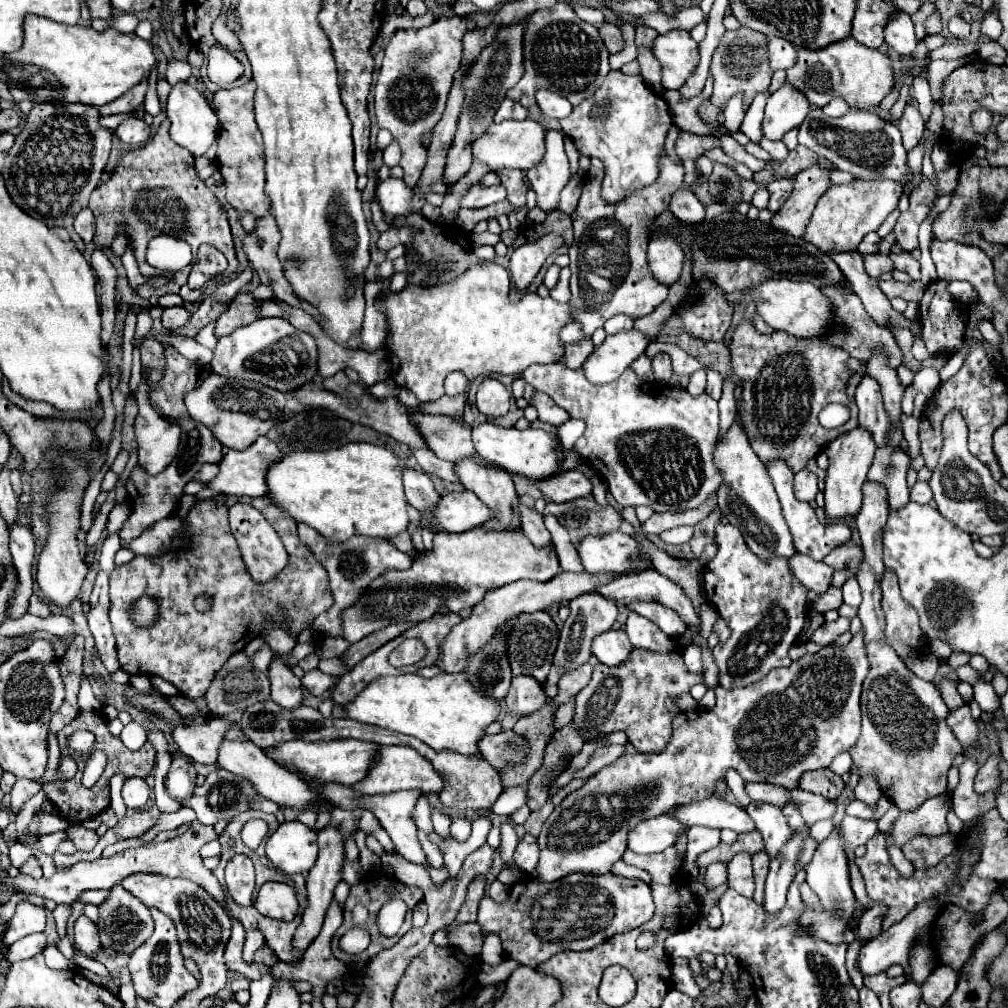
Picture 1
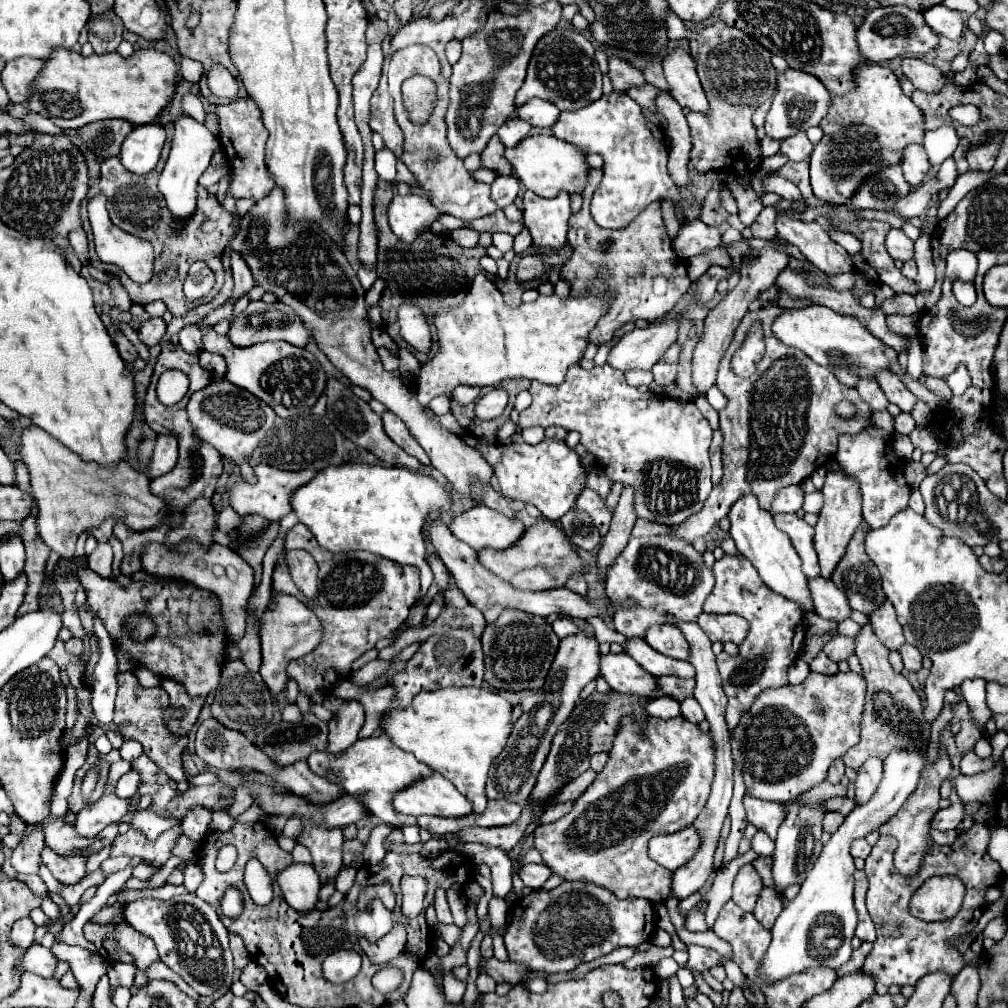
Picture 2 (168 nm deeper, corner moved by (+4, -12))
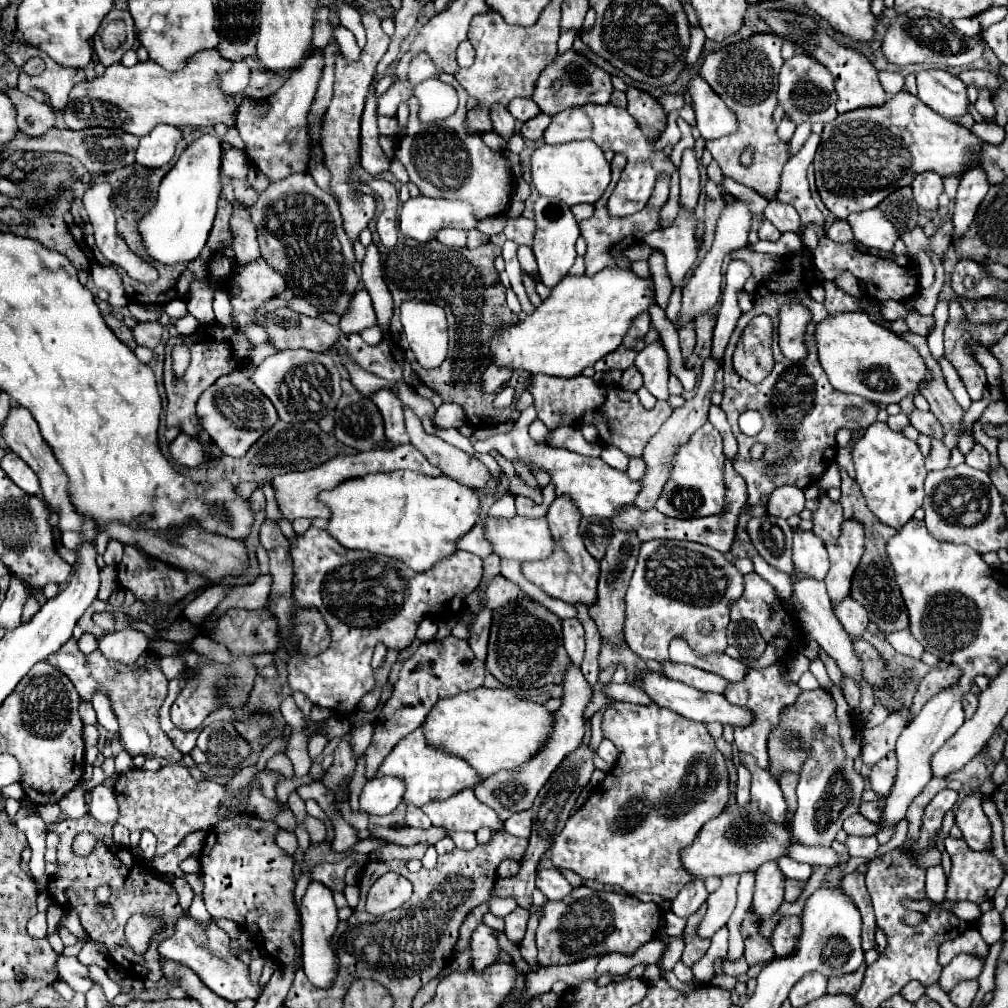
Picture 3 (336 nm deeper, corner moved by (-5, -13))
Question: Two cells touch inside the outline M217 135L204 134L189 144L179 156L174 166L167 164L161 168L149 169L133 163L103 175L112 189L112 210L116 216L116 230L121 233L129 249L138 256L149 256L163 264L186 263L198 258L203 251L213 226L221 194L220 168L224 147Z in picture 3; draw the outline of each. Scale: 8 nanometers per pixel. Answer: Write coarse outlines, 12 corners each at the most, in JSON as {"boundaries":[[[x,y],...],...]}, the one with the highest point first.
{"boundaries":[[[217,135],[189,144],[138,230],[163,264],[198,258],[221,194]],[[133,163],[103,175],[116,230],[138,256],[148,251],[139,221],[154,208],[171,164]]]}

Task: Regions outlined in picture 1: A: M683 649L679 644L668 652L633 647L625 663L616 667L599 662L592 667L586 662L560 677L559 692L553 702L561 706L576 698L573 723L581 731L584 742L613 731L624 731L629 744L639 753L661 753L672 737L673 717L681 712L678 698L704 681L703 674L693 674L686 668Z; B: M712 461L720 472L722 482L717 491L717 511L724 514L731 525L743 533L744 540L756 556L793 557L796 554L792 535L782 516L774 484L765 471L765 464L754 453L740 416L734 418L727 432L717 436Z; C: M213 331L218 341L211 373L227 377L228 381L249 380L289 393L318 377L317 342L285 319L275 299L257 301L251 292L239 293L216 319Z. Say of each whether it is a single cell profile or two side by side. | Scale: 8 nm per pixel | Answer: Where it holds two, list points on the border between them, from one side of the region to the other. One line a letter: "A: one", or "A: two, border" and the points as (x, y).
A: two, border (593, 667), (590, 680), (575, 696)
B: one
C: two, border (283, 315), (255, 318), (235, 328), (227, 335), (218, 338)

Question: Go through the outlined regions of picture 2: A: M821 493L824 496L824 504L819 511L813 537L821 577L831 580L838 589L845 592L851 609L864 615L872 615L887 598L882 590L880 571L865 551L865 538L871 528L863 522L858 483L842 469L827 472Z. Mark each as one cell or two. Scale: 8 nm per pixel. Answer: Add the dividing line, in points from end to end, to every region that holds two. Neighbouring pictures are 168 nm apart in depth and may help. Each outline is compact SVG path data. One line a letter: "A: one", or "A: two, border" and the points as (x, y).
A: two, border (862, 521), (853, 532), (844, 554), (837, 562), (831, 574), (831, 579)

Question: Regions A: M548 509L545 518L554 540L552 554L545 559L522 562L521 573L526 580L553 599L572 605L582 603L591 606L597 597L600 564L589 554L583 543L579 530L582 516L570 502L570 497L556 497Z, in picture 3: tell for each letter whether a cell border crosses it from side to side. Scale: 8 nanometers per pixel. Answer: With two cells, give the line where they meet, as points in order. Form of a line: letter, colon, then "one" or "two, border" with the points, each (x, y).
A: one

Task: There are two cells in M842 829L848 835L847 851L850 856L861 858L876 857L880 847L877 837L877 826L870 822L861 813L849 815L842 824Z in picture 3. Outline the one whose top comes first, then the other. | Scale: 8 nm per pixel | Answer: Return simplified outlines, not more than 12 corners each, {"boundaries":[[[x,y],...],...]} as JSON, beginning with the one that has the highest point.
{"boundaries":[[[861,813],[849,815],[842,824],[848,837],[877,835],[875,822]],[[877,835],[847,837],[850,856],[876,857],[880,847]]]}

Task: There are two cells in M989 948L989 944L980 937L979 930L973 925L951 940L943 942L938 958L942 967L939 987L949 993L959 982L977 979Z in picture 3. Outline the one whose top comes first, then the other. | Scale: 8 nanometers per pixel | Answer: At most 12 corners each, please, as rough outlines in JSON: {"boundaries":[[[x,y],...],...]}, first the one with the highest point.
{"boundaries":[[[975,926],[946,940],[939,948],[939,964],[954,956],[985,960],[989,944]],[[954,956],[942,967],[939,987],[949,993],[959,982],[978,978],[984,960]]]}

